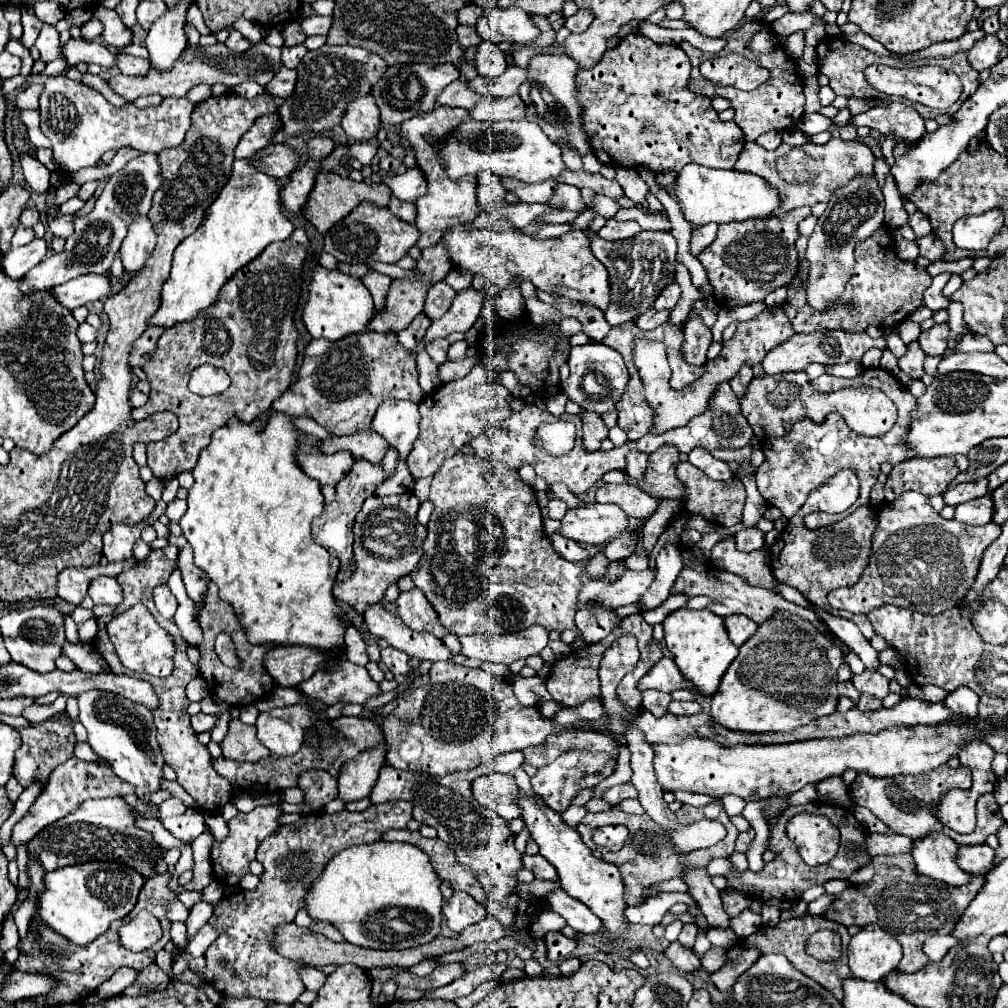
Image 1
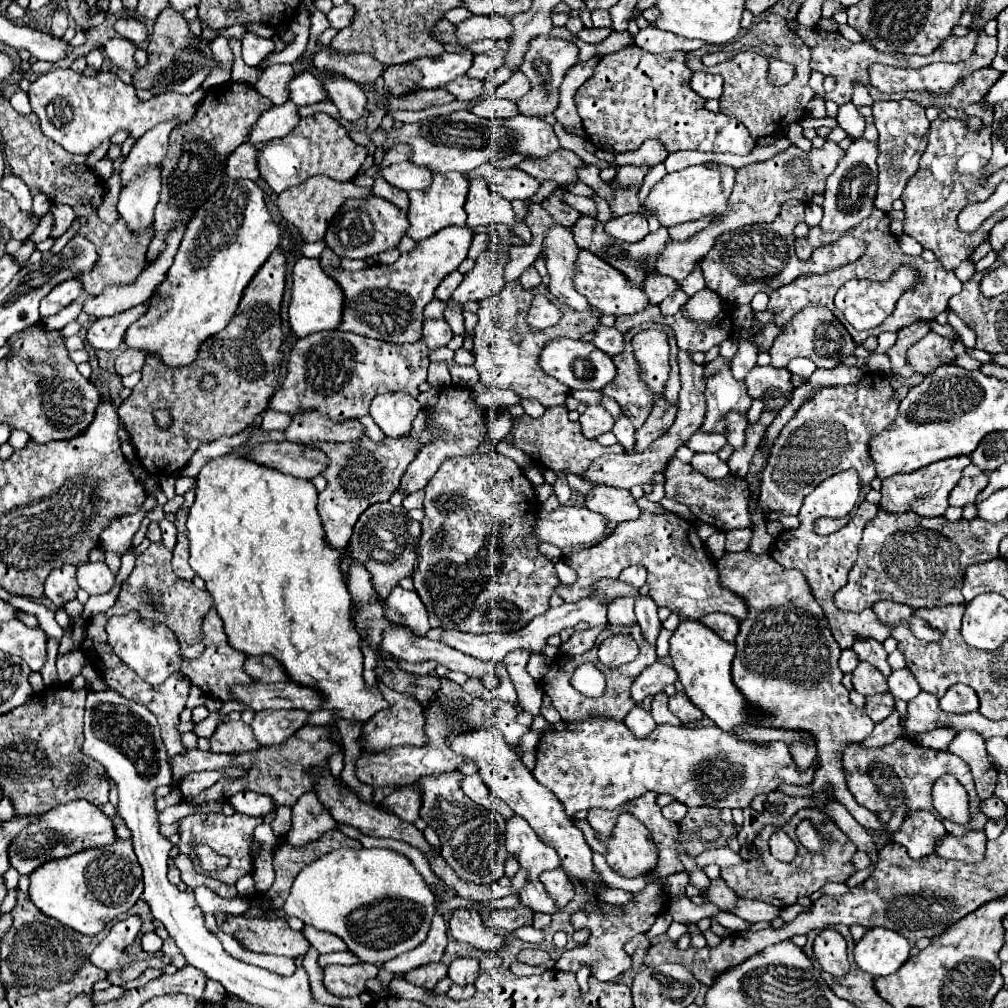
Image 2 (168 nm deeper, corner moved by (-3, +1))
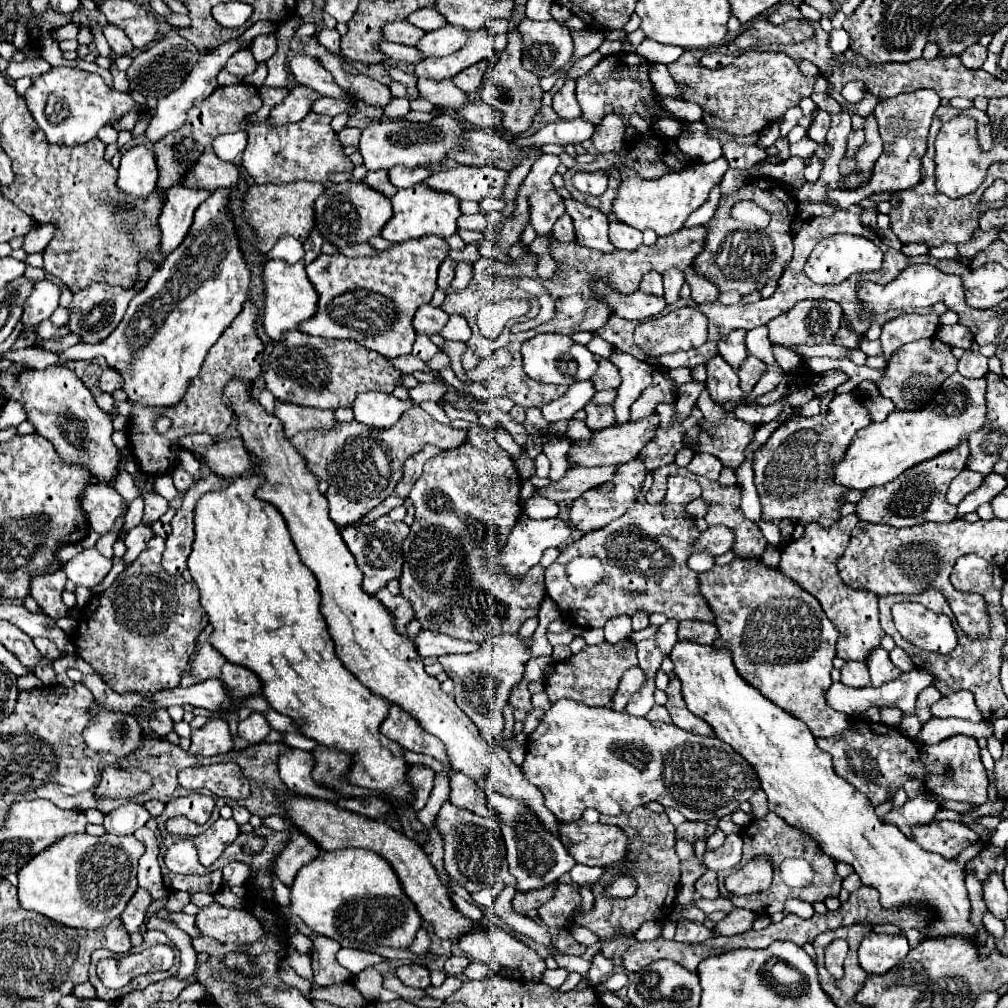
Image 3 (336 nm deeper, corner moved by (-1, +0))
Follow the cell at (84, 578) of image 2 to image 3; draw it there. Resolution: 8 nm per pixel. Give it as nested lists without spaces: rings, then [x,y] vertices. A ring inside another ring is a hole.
[[[89,548],[71,558],[63,570],[75,586],[85,586],[91,590],[107,576],[111,570],[111,560],[101,556],[97,548]]]

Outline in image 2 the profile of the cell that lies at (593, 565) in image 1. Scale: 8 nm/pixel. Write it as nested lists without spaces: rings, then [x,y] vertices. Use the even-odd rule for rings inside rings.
[[[643,511],[639,519],[617,525],[613,533],[601,543],[587,549],[571,551],[567,557],[563,557],[563,563],[577,573],[575,583],[559,583],[555,589],[555,593],[565,603],[589,599],[593,597],[593,587],[599,579],[617,579],[623,569],[631,565],[643,565],[647,569],[649,597],[655,601],[657,607],[669,607],[673,613],[677,613],[679,621],[699,619],[713,611],[727,613],[731,617],[737,617],[739,621],[745,619],[745,603],[741,603],[741,597],[729,593],[727,589],[721,589],[721,585],[717,583],[715,561],[705,555],[703,541],[699,539],[695,525],[669,511],[661,515]]]

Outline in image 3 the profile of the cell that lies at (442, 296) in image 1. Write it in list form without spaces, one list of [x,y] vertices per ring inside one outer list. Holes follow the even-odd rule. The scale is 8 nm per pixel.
[[[447,258],[447,260],[443,260],[443,266],[439,268],[439,280],[437,280],[437,286],[439,286],[441,290],[447,290],[453,278],[455,278],[455,262],[453,262],[451,258]]]

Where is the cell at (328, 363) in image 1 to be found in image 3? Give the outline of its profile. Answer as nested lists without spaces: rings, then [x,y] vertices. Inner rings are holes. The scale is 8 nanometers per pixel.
[[[299,330],[287,332],[285,340],[275,344],[271,354],[267,354],[263,366],[265,386],[277,400],[329,410],[351,406],[361,392],[393,392],[403,380],[403,372],[397,370],[387,356],[363,348],[359,342],[329,340]]]

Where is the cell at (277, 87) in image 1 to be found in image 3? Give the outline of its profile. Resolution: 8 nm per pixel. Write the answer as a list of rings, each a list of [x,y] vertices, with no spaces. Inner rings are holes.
[[[321,96],[317,98],[313,104],[311,104],[311,110],[317,112],[317,114],[327,114],[327,116],[335,116],[335,114],[341,114],[341,112],[349,112],[349,114],[355,114],[355,106],[351,108],[347,102],[343,100],[335,100],[335,98],[327,98],[327,96]]]

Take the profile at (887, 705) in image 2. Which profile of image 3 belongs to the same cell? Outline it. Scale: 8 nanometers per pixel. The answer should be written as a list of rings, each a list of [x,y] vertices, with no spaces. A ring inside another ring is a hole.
[[[883,706],[883,708],[879,708],[879,712],[881,712],[881,722],[887,726],[897,726],[903,716],[903,712],[899,708],[891,708],[891,706]]]

